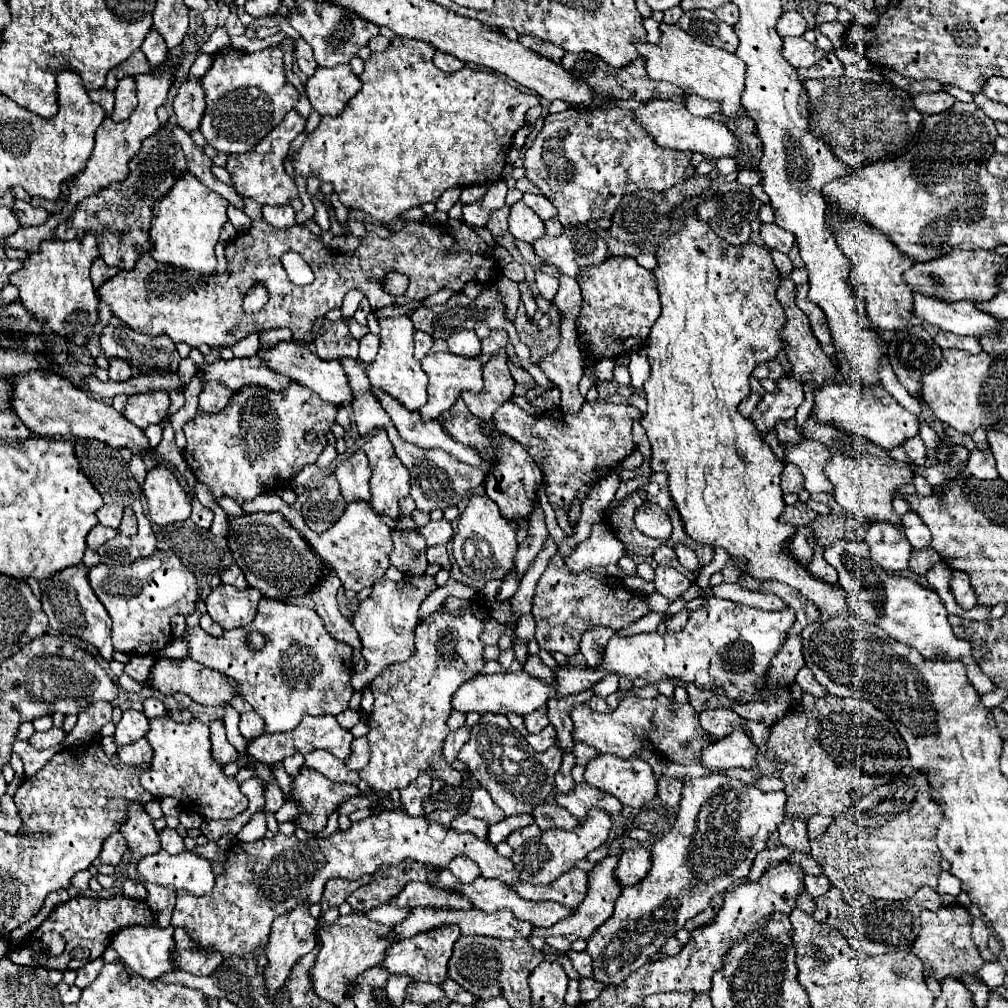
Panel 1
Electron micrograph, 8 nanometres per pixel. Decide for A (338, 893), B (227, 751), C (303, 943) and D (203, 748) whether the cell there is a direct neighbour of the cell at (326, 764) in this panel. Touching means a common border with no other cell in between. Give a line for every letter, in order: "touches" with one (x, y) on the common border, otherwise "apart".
A: apart
B: apart
C: apart
D: apart

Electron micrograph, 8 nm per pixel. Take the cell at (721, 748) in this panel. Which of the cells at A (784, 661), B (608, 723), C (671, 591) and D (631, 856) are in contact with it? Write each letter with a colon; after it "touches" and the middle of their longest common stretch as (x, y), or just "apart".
A: apart
B: touches (703, 749)
C: apart
D: apart

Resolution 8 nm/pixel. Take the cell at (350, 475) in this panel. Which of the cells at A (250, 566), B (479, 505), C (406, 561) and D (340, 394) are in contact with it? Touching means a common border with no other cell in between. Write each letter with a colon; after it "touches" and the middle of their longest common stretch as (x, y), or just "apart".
A: apart
B: apart
C: apart
D: apart

